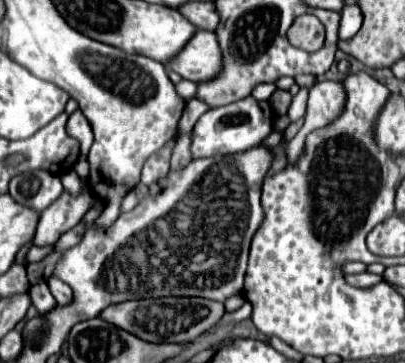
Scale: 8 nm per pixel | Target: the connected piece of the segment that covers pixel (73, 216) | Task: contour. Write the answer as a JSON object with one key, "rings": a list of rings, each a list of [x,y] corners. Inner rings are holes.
{"rings":[[[83,180],[83,194],[73,198],[67,192],[63,192],[61,200],[53,204],[53,208],[47,208],[39,216],[39,224],[35,230],[35,244],[45,246],[45,244],[55,244],[59,236],[67,230],[71,230],[75,224],[81,222],[83,214],[93,206],[97,198],[93,192],[89,192],[87,182]]]}

